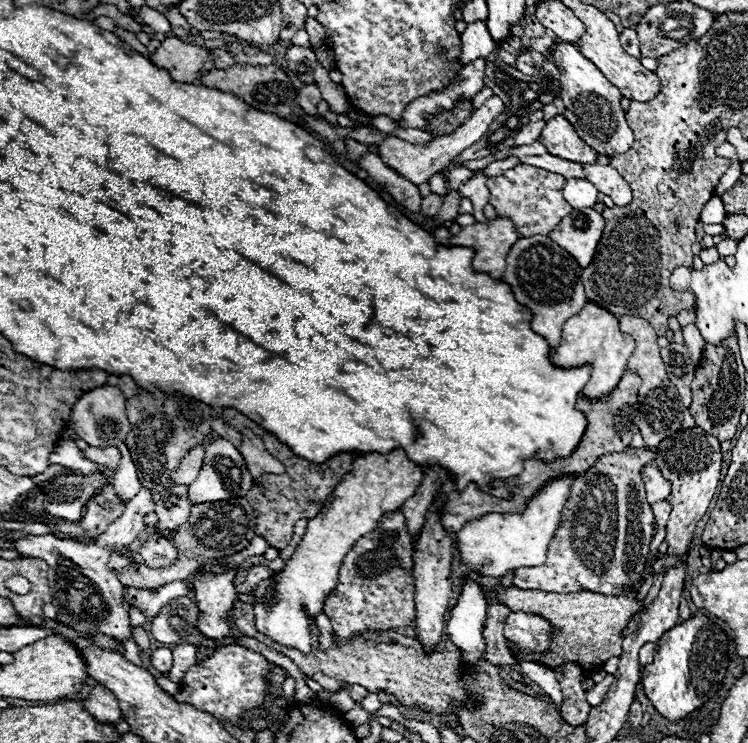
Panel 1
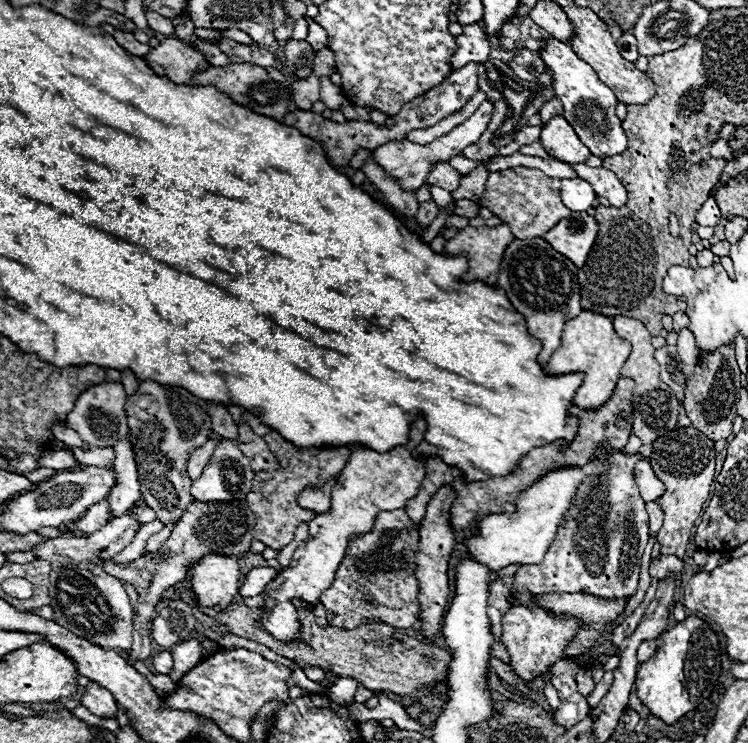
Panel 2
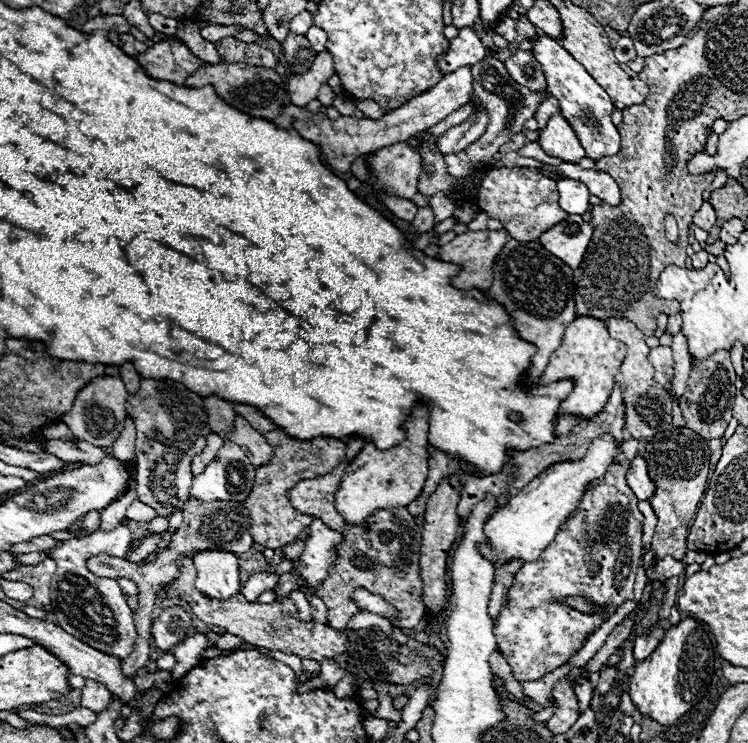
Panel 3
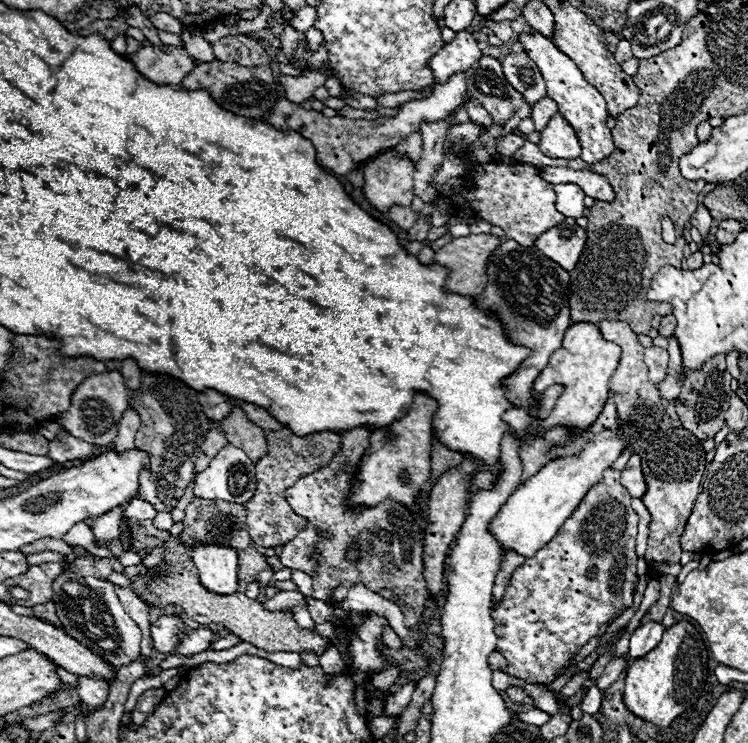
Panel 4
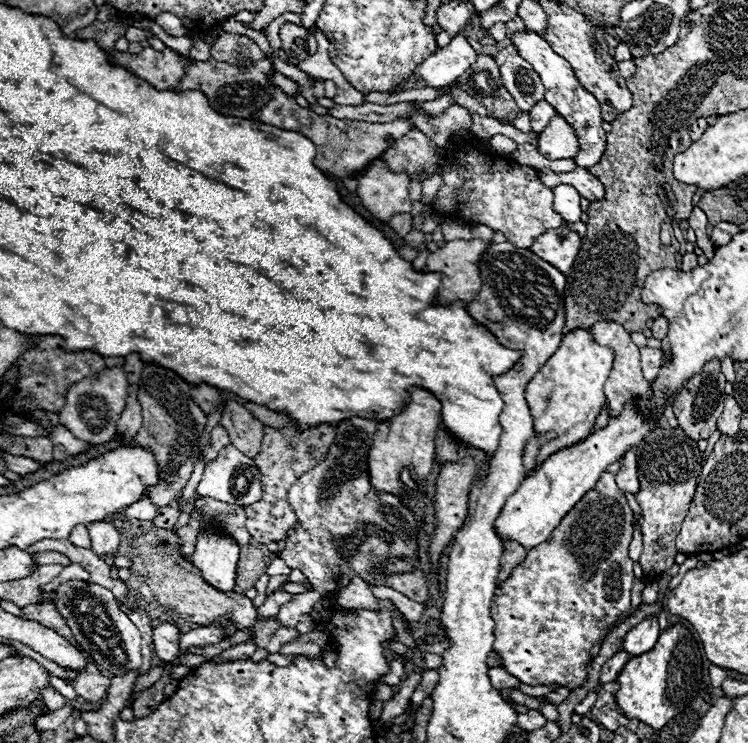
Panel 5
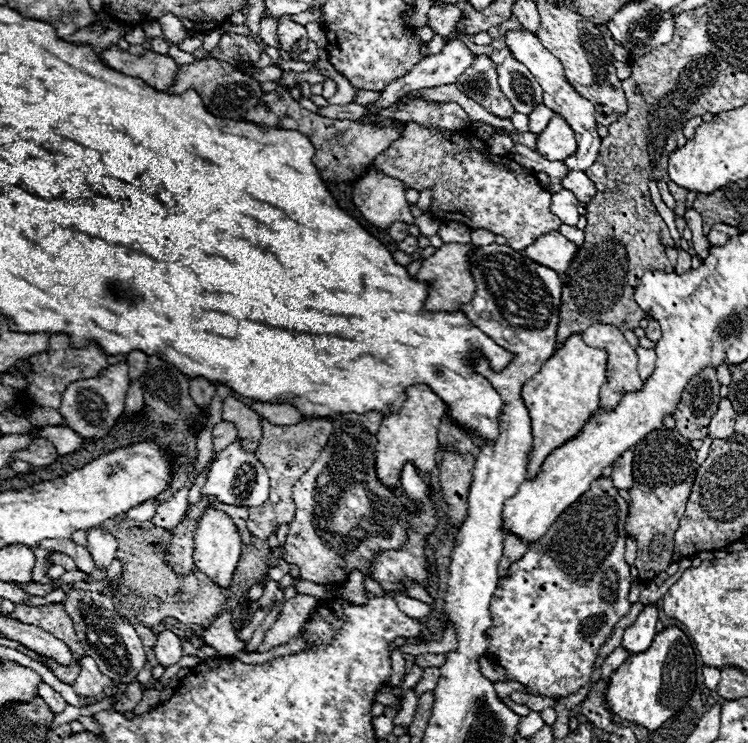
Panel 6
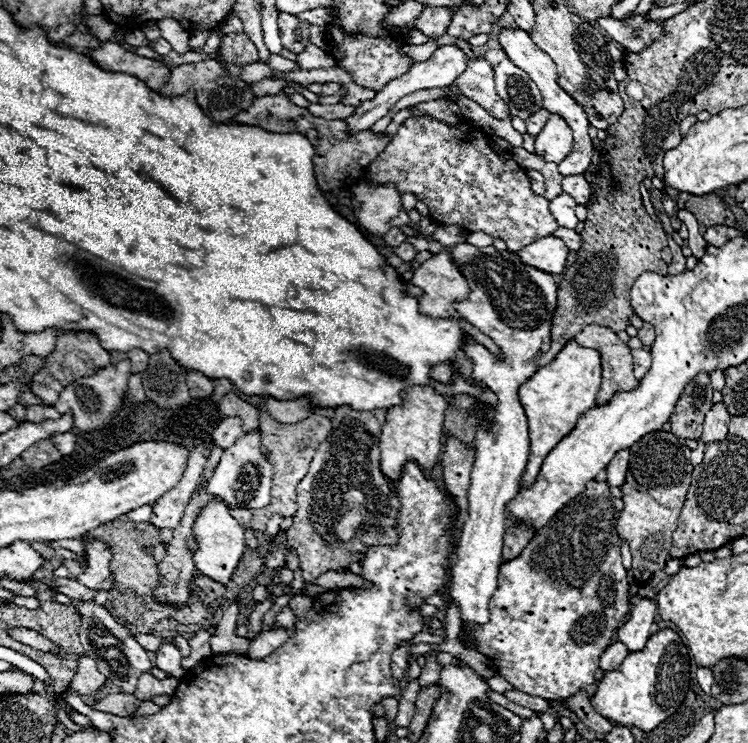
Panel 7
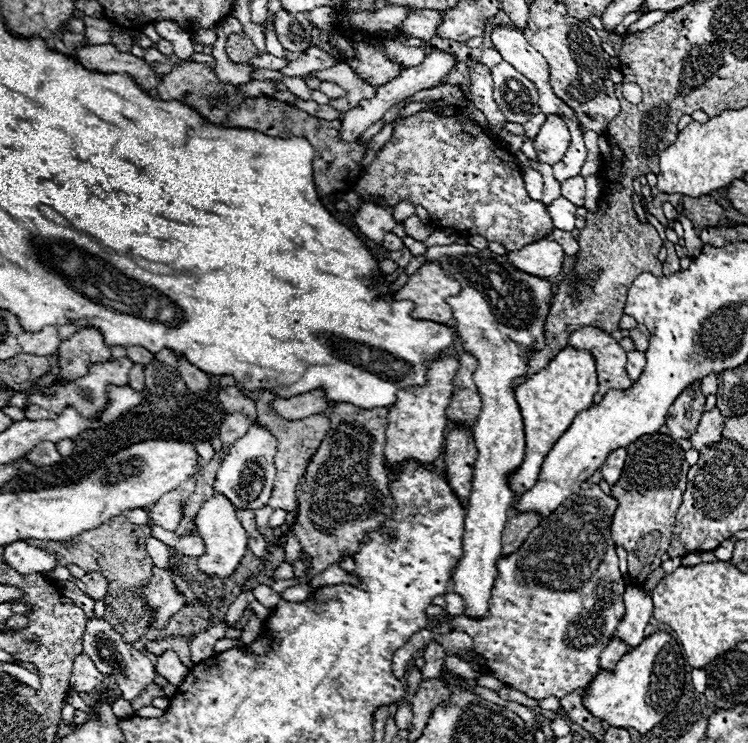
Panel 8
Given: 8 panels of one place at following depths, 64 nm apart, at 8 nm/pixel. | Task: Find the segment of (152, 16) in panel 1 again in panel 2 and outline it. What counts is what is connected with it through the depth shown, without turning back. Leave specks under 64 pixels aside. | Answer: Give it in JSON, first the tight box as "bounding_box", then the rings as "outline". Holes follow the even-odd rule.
{"bounding_box":[146,12,174,34],"outline":[[[146,12],[146,18],[148,18],[148,26],[152,30],[162,32],[162,34],[174,34],[174,24],[170,18],[160,16],[158,12]]]}

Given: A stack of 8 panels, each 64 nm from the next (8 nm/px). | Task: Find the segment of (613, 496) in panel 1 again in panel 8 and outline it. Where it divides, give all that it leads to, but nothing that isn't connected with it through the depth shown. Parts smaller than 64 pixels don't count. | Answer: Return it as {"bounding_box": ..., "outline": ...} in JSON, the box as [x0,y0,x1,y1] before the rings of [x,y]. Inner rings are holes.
{"bounding_box":[426,484,626,698],"outline":[[[582,484],[574,496],[564,500],[546,520],[538,524],[538,528],[528,534],[516,552],[500,556],[496,562],[498,576],[494,580],[490,606],[484,618],[470,618],[466,614],[450,618],[440,606],[430,606],[426,612],[430,616],[440,614],[452,630],[466,632],[474,642],[472,652],[482,656],[490,676],[502,680],[514,690],[520,690],[528,698],[562,698],[574,690],[586,688],[594,674],[600,672],[600,652],[606,648],[624,616],[622,592],[626,584],[618,570],[616,546],[610,542],[608,534],[616,506],[618,502],[604,494],[598,484]]]}

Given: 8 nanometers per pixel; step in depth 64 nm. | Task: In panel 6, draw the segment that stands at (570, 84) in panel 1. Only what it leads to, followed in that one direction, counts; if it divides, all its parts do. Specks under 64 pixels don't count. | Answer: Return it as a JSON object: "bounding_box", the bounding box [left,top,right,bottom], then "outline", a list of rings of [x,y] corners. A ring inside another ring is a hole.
{"bounding_box":[504,30,600,172],"outline":[[[508,30],[504,34],[504,40],[506,40],[506,46],[510,48],[512,56],[522,62],[530,72],[532,76],[538,80],[538,84],[542,86],[544,90],[544,104],[560,114],[568,124],[570,128],[574,130],[574,136],[576,136],[576,142],[578,142],[578,148],[574,152],[572,158],[566,158],[564,164],[568,166],[570,172],[574,170],[582,170],[586,172],[598,158],[598,152],[600,152],[600,136],[596,132],[596,122],[594,122],[594,106],[588,102],[588,100],[582,100],[578,96],[578,92],[574,92],[574,88],[570,88],[570,84],[566,84],[564,80],[564,68],[560,64],[558,58],[554,58],[550,52],[546,52],[546,48],[542,48],[542,44],[538,42],[538,38],[526,30]]]}

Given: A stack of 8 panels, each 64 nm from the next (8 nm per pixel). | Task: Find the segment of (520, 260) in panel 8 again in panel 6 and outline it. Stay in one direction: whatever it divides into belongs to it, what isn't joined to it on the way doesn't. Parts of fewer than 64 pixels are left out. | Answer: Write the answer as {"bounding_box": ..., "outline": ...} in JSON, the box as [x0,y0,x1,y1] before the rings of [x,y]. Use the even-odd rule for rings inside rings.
{"bounding_box":[524,232,576,274],"outline":[[[550,232],[546,236],[540,236],[530,248],[524,248],[526,256],[546,268],[552,268],[558,274],[564,274],[568,270],[568,264],[572,256],[576,254],[576,246],[568,242],[560,232]]]}

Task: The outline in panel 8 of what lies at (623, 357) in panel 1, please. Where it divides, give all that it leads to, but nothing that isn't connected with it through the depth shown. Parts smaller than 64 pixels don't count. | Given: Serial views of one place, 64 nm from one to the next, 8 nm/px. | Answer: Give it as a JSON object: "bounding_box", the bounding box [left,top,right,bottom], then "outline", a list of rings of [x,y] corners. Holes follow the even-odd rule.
{"bounding_box":[508,348,598,500],"outline":[[[564,348],[562,352],[558,352],[558,356],[550,360],[546,368],[530,376],[514,390],[518,408],[522,412],[522,420],[526,424],[524,462],[508,478],[508,486],[514,492],[514,500],[520,500],[522,492],[528,492],[536,484],[546,454],[552,450],[556,440],[570,428],[576,414],[594,404],[592,398],[596,392],[598,392],[598,378],[596,378],[596,364],[592,360],[592,354],[574,348]]]}

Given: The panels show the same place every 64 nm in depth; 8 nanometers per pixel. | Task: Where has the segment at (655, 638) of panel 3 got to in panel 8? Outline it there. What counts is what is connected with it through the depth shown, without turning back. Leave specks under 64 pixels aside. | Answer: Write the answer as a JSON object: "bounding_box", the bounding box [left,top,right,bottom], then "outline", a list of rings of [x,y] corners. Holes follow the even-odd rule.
{"bounding_box":[614,586,652,648],"outline":[[[626,586],[624,590],[624,618],[618,624],[618,632],[614,636],[622,636],[630,648],[636,648],[644,638],[644,628],[652,618],[652,600],[646,592],[636,586]]]}

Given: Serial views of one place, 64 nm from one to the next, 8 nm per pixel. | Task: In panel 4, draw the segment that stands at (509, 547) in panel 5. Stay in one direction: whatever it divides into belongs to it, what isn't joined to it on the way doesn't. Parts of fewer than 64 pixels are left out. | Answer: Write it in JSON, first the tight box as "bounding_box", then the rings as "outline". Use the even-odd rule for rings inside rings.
{"bounding_box":[494,552,524,604],"outline":[[[506,552],[504,558],[502,558],[502,566],[498,570],[498,576],[496,576],[496,586],[494,586],[494,604],[500,602],[508,582],[510,582],[510,576],[512,572],[524,564],[524,558],[518,554],[518,552]]]}

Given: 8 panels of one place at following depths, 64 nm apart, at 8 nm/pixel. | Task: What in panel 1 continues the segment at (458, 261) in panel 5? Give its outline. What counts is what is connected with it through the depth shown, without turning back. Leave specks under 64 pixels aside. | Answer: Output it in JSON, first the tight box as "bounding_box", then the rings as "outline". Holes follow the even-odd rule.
{"bounding_box":[450,218,518,278],"outline":[[[494,218],[488,224],[464,226],[456,236],[450,238],[450,246],[466,246],[474,250],[472,268],[486,272],[492,278],[502,278],[506,266],[506,254],[518,240],[518,232],[508,218]]]}

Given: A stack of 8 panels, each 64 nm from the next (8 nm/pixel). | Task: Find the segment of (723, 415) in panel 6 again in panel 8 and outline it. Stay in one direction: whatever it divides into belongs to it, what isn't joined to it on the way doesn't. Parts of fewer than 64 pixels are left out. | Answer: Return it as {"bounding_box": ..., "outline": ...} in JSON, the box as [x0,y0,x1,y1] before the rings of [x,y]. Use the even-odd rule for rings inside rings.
{"bounding_box":[690,408,724,450],"outline":[[[712,408],[710,412],[704,412],[696,432],[690,436],[692,448],[694,450],[702,450],[706,444],[716,444],[718,440],[722,440],[722,424],[724,424],[724,416],[718,412],[718,408]]]}

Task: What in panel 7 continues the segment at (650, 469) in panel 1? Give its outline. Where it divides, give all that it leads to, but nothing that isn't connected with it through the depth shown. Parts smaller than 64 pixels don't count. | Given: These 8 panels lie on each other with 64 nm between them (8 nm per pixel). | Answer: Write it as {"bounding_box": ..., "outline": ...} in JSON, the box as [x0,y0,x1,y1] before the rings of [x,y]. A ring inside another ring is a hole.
{"bounding_box":[606,450,630,486],"outline":[[[622,450],[622,452],[618,452],[618,456],[614,456],[610,460],[610,464],[606,466],[606,482],[608,482],[608,486],[620,486],[624,482],[626,470],[628,470],[628,458],[630,458],[630,452]]]}

